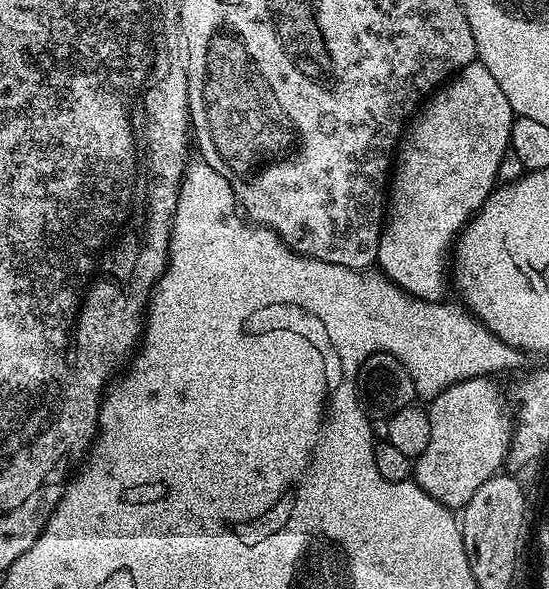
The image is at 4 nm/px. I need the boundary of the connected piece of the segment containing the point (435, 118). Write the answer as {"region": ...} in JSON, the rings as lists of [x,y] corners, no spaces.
{"region":[[[471,63],[449,78],[405,126],[392,165],[388,212],[384,217],[376,262],[384,276],[405,293],[411,293],[421,301],[438,303],[443,300],[442,292],[446,285],[448,289],[448,254],[467,221],[481,209],[496,188],[500,163],[510,149],[510,132],[515,116],[508,95],[504,95],[500,83],[496,83],[496,75],[481,63]]]}

